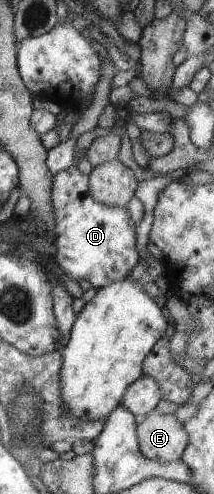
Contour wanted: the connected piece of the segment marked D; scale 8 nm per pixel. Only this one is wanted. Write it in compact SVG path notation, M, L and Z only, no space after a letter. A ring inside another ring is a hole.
M73 165L53 176L50 202L54 210L56 232L52 260L74 283L85 280L97 289L114 280L122 280L138 262L135 228L128 220L125 206L96 202L88 191L88 180Z

